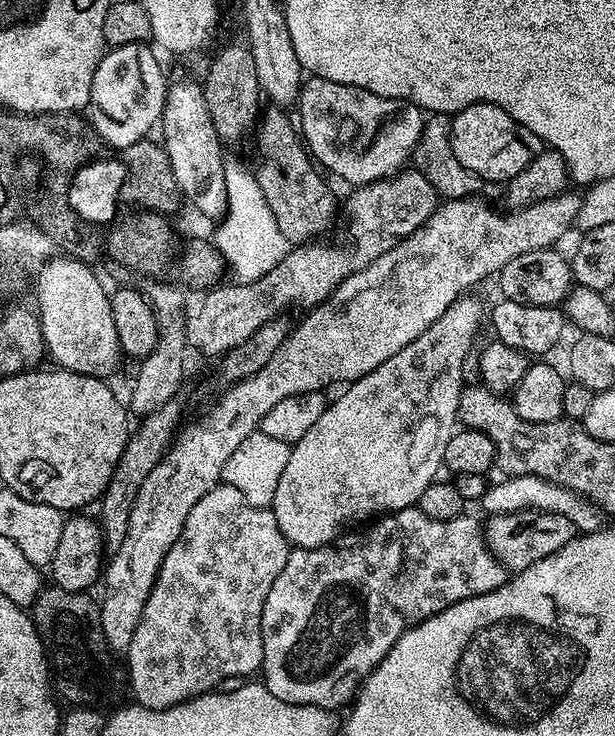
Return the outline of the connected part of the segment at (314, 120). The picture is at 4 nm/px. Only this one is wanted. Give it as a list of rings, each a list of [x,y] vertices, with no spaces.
[[[312,76],[300,90],[298,128],[315,163],[341,176],[348,186],[395,176],[409,163],[424,129],[425,113],[408,100],[382,98],[370,90]]]

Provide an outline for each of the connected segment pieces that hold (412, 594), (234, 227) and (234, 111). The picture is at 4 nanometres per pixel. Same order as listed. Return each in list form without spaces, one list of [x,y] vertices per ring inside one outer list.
[[[413,506],[381,515],[375,522],[361,528],[364,528],[361,532],[349,531],[347,534],[341,534],[331,544],[324,544],[320,548],[293,547],[286,558],[286,566],[282,566],[282,574],[274,578],[274,586],[270,586],[270,594],[266,594],[266,606],[262,606],[262,646],[264,647],[262,683],[270,690],[270,694],[274,694],[274,698],[282,698],[282,702],[309,704],[329,710],[337,710],[336,708],[340,707],[343,709],[351,705],[364,679],[380,665],[386,654],[390,654],[390,650],[396,645],[398,638],[402,638],[404,632],[466,598],[474,598],[478,594],[490,594],[490,590],[498,590],[498,586],[502,586],[510,579],[508,569],[500,564],[495,554],[488,549],[481,521],[476,521],[471,514],[438,522],[438,518],[430,518],[419,506]]]
[[[229,159],[224,165],[226,170],[226,198],[228,208],[222,219],[215,225],[214,243],[220,251],[227,271],[233,272],[235,279],[241,284],[249,284],[251,280],[261,280],[267,272],[274,270],[282,258],[290,250],[286,234],[278,230],[278,222],[274,222],[274,214],[270,214],[270,206],[266,206],[266,198],[258,186],[255,175],[248,172],[238,161]]]
[[[247,43],[228,44],[212,60],[212,65],[208,68],[208,73],[202,76],[204,86],[204,97],[206,98],[206,110],[210,110],[210,118],[218,130],[221,141],[240,140],[244,135],[251,133],[255,129],[262,111],[262,93],[258,80],[258,73],[254,68],[253,55],[248,49]]]

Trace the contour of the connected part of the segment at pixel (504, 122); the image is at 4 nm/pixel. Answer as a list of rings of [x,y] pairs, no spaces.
[[[471,104],[455,113],[452,116],[452,145],[454,158],[458,158],[458,162],[462,162],[466,170],[478,174],[484,182],[513,180],[546,148],[544,141],[538,138],[538,134],[534,134],[534,130],[526,130],[526,126],[510,118],[506,110],[493,104]]]

